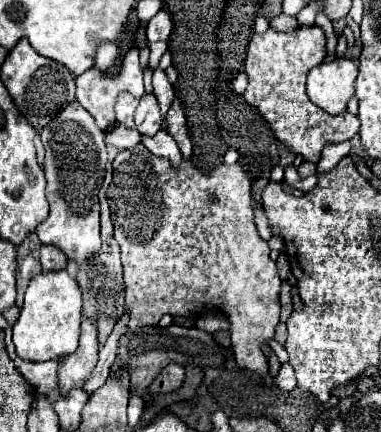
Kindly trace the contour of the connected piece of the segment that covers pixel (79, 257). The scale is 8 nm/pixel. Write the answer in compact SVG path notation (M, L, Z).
M71 102L63 112L45 124L39 132L45 146L45 178L47 178L47 202L49 216L35 228L41 244L63 246L63 234L67 246L71 246L71 258L81 264L87 256L93 256L101 248L99 238L99 200L97 192L103 182L107 150L103 132L97 128L95 118L81 108L79 102Z

